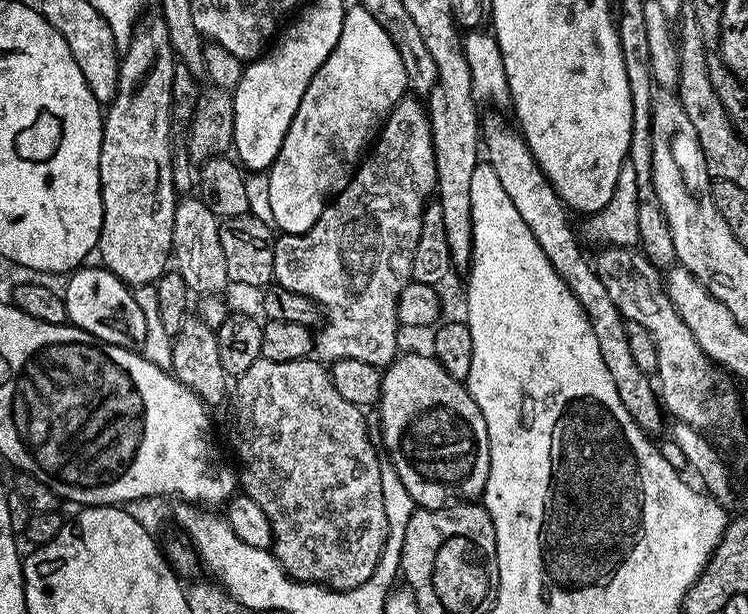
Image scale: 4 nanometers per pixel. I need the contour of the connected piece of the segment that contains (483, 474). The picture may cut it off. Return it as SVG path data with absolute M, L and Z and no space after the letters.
M416 352L410 353L409 356L397 355L396 359L383 369L382 375L384 381L378 405L380 432L384 435L384 448L388 451L387 459L394 466L394 470L398 470L398 478L402 478L402 486L410 490L410 498L413 502L420 508L447 508L449 504L472 502L483 497L486 478L490 478L490 438L486 434L486 418L482 418L482 410L478 410L467 387L450 374L446 374L446 370L442 370L442 366L431 355L419 356Z

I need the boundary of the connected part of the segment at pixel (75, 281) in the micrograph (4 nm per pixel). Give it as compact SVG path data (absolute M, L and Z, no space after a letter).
M81 266L75 269L67 277L67 280L69 279L68 285L62 288L62 295L66 302L66 314L69 321L75 327L86 330L96 340L101 340L114 346L122 346L123 348L139 349L146 338L146 318L142 314L142 309L138 306L133 289L103 266L95 266L96 268L88 267Z

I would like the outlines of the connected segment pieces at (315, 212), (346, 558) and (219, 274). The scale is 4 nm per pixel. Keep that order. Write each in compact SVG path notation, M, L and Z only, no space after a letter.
M359 2L353 3L353 8L351 5L344 13L338 46L330 50L318 74L314 74L310 86L306 86L306 94L302 94L302 102L298 102L290 130L286 130L282 150L278 150L278 158L266 172L270 182L270 211L274 214L272 224L277 229L280 227L279 231L283 235L306 234L306 230L318 222L322 210L332 197L352 181L353 172L384 127L392 107L404 99L409 88L406 66L402 66L402 58L390 34L382 30L382 22L378 22L370 10L366 10Z
M309 358L307 360L295 360L294 362L270 362L266 359L259 359L254 362L254 366L250 366L250 370L246 370L242 375L235 377L234 392L236 388L236 397L232 400L232 408L236 411L236 456L240 459L240 468L238 467L238 484L242 489L243 495L254 498L254 502L258 502L258 506L262 506L262 514L266 514L266 518L270 522L270 530L272 531L272 547L276 560L286 570L288 576L293 576L295 580L301 580L304 584L323 584L326 588L335 588L337 592L345 592L351 588L362 586L362 582L366 582L370 578L370 574L374 574L374 566L378 566L378 558L382 558L382 550L384 543L388 537L388 527L386 526L386 506L382 502L382 474L380 466L381 457L376 457L376 448L372 445L372 440L368 437L368 424L364 421L365 413L358 406L354 406L350 402L346 402L346 398L342 398L342 394L338 394L338 390L332 381L332 373L319 359Z
M188 194L177 199L174 210L174 268L193 293L223 293L230 281L226 274L226 258L222 255L221 221L200 201L199 195Z

